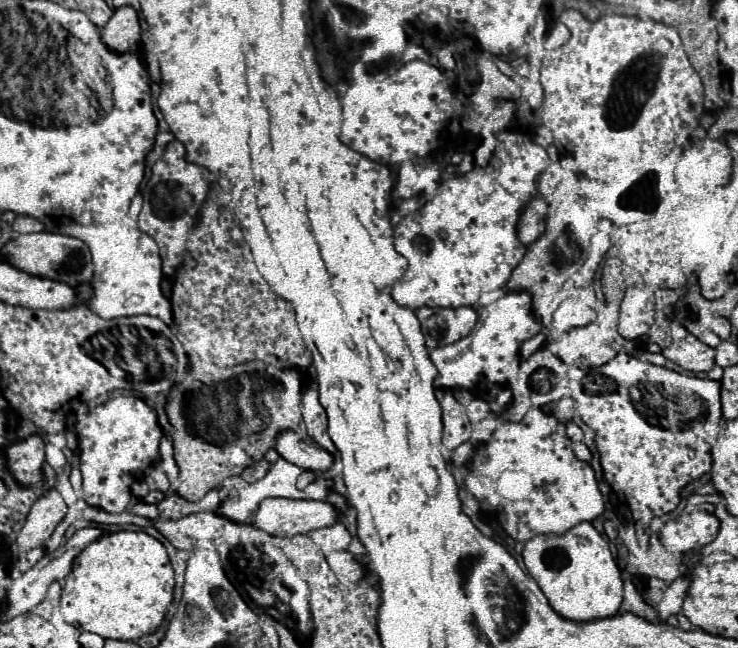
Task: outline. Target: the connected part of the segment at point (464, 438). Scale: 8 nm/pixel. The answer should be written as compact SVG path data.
M437 388L435 396L443 410L443 446L447 450L455 450L459 444L469 442L469 432L465 430L467 424L465 406L455 400L451 390L445 388Z

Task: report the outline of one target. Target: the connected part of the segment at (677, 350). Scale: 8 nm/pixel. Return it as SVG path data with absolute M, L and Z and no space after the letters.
M687 334L687 338L683 340L671 342L667 348L661 350L661 354L671 362L681 364L689 372L707 372L715 364L713 362L715 350L705 346L693 334Z

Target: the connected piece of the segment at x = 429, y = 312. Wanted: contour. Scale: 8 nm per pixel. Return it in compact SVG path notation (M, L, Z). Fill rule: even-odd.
M419 308L417 318L421 322L421 332L425 334L425 346L435 348L467 338L477 322L477 312L473 308Z

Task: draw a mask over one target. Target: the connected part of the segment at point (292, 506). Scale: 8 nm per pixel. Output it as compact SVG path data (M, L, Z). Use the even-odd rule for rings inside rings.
M265 498L253 512L249 524L273 536L307 534L335 522L335 510L327 502Z

